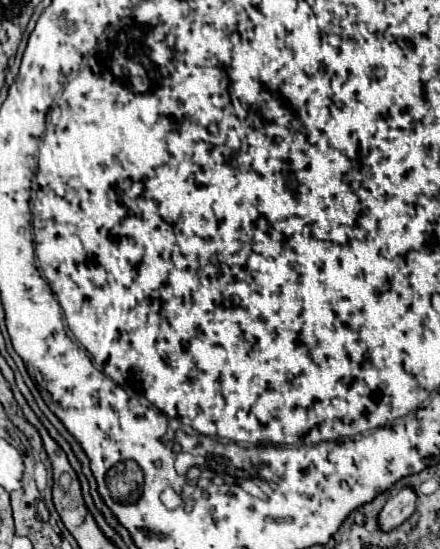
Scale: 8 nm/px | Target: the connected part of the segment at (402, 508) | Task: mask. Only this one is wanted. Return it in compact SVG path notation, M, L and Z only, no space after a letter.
M410 487L400 489L396 495L392 495L386 501L384 509L380 511L380 515L378 515L380 529L384 529L384 531L396 529L404 521L408 521L408 517L412 517L414 507L416 507L416 493L414 493L414 489L410 489Z

